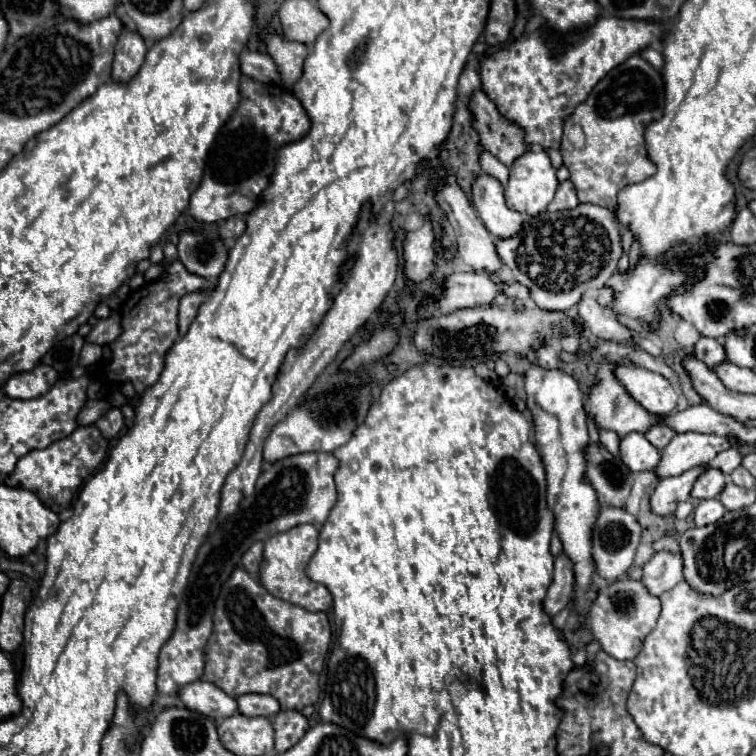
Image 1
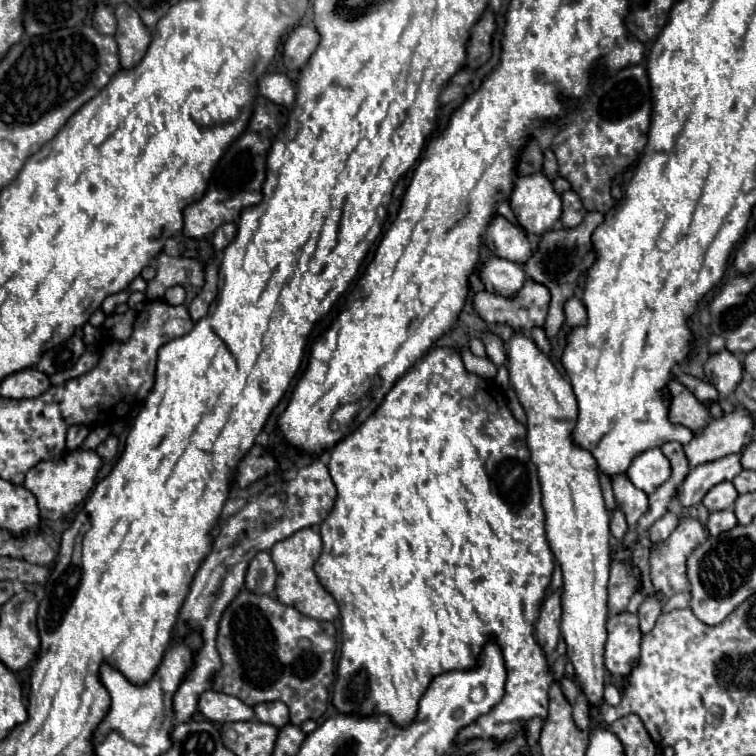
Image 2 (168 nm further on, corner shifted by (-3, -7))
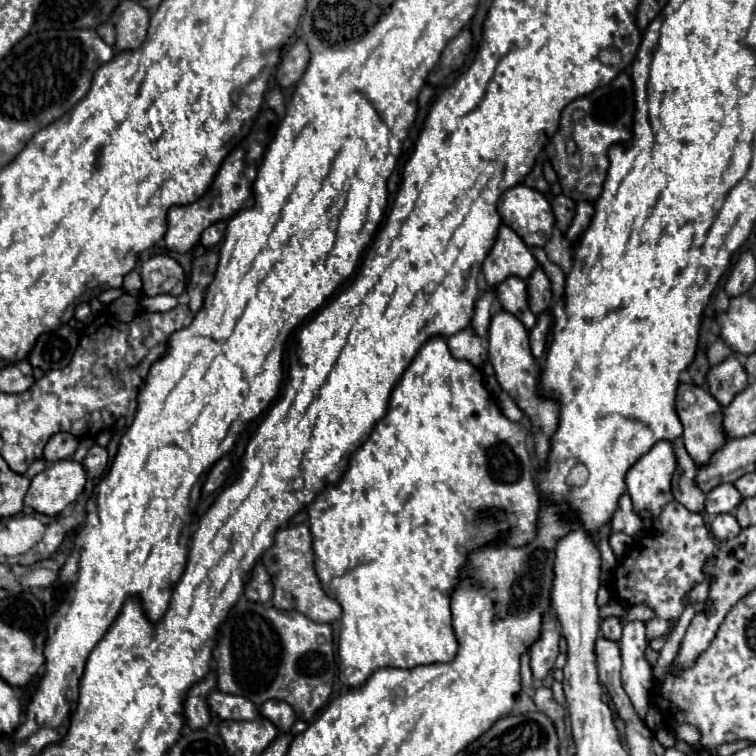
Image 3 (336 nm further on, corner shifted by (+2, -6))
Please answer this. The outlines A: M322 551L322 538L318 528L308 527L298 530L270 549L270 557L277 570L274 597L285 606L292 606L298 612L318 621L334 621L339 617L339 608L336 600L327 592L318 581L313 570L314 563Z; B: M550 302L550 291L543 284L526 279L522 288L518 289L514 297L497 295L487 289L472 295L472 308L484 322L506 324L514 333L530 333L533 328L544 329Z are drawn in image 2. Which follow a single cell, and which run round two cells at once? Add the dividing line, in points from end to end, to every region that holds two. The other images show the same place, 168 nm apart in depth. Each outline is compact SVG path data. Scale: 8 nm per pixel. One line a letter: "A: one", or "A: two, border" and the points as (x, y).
A: one
B: one

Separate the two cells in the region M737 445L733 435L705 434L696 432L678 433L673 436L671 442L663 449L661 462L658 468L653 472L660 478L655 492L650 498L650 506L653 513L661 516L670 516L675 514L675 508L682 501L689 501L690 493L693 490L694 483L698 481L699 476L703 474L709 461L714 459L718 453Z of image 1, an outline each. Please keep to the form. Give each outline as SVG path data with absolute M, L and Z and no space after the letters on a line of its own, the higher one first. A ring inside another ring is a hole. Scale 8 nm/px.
M696 432L678 433L663 449L661 462L653 472L659 478L685 473L692 467L708 466L718 453L737 445L733 435L705 434Z
M699 465L677 476L660 478L659 484L650 498L653 513L661 516L675 514L678 503L691 500L690 493L694 483L698 481L705 469L706 466Z

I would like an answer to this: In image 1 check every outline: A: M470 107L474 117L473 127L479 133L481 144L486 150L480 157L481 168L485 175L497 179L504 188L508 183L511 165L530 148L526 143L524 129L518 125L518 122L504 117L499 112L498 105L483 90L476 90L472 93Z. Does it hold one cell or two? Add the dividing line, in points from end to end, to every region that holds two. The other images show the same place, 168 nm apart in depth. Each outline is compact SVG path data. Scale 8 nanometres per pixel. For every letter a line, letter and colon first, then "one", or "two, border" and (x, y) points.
A: two, border (486, 152), (488, 151), (496, 156), (509, 168)

